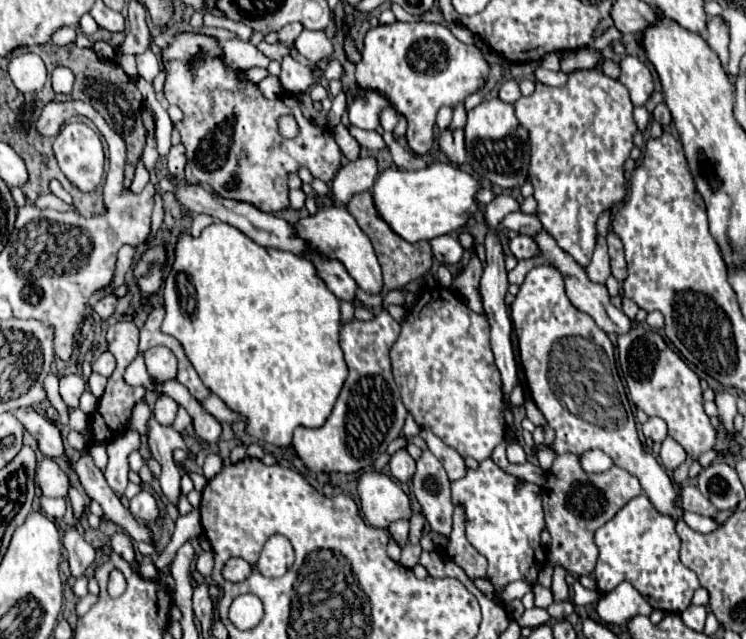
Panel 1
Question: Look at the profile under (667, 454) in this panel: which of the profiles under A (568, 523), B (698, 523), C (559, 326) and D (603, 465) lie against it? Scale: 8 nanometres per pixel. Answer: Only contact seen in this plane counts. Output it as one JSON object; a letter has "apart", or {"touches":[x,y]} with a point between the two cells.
{"A":"apart","B":"apart","C":{"touches":[664,468]},"D":"apart"}

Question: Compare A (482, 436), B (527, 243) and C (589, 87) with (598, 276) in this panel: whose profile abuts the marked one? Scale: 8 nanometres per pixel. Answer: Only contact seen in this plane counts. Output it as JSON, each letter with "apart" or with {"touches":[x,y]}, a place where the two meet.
{"A":"apart","B":"apart","C":{"touches":[592,252]}}

